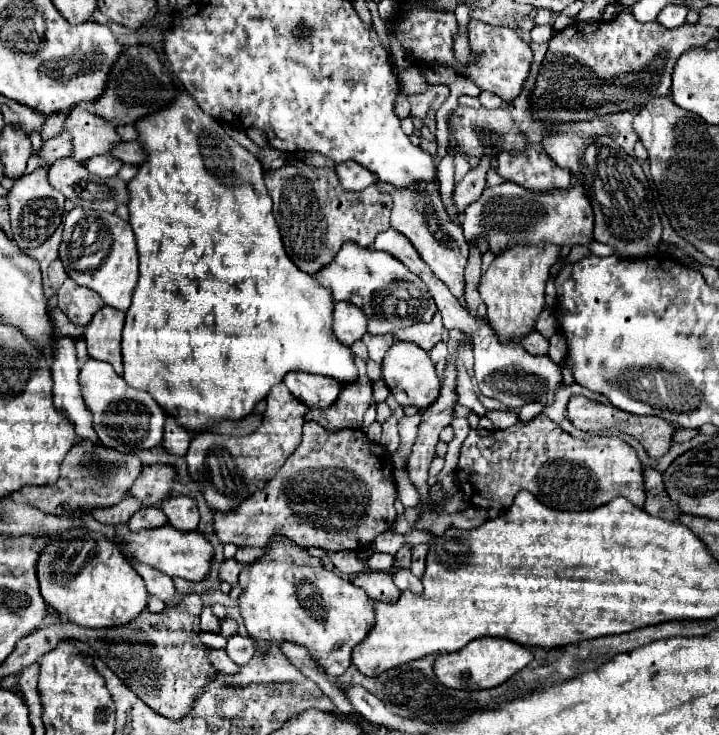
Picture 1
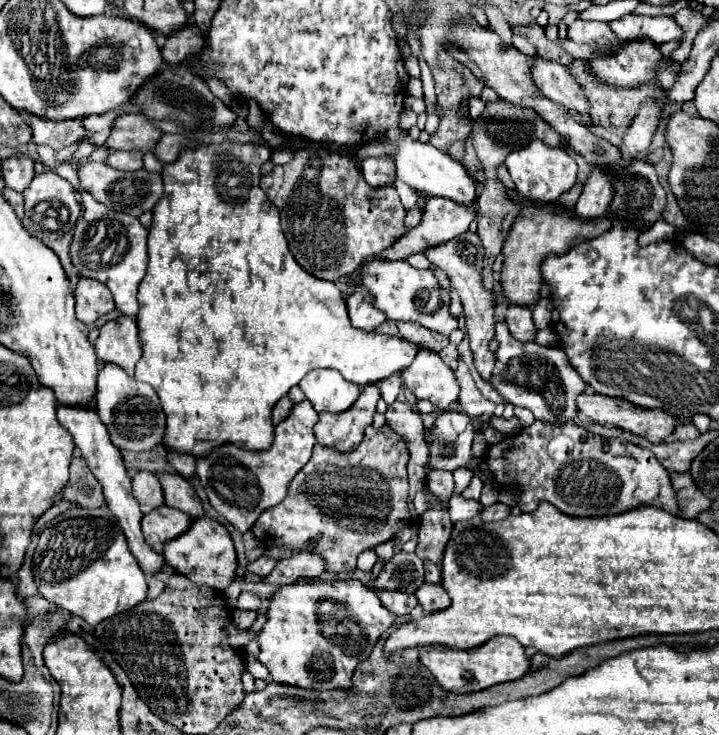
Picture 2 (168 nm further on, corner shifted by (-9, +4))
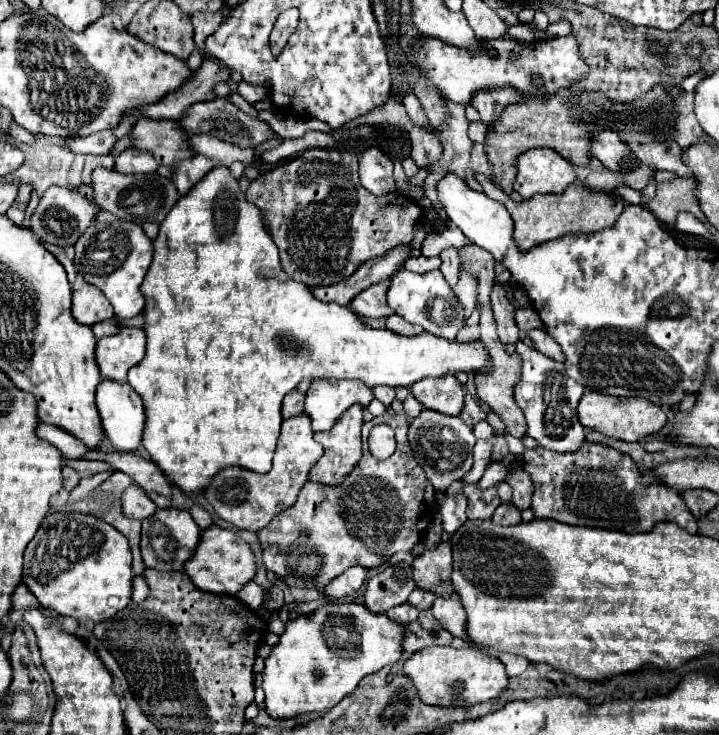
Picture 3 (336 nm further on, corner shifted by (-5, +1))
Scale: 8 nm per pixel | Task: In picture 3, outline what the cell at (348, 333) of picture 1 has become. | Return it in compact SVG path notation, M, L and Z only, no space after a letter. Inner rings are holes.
M381 281L381 283L367 287L349 303L349 307L357 313L359 319L385 319L385 317L389 317L393 313L393 309L385 301L387 287L389 287L389 281Z

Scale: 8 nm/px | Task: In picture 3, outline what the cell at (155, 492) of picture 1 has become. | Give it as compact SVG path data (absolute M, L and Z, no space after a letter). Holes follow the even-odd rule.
M131 485L129 489L125 489L121 503L123 503L123 513L131 519L145 519L157 511L155 503L139 485Z

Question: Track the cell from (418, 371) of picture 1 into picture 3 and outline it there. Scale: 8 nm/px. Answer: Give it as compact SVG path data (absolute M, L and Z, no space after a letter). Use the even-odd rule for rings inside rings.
M443 375L443 379L421 379L409 389L425 409L435 409L445 415L459 415L463 409L463 391L455 375Z

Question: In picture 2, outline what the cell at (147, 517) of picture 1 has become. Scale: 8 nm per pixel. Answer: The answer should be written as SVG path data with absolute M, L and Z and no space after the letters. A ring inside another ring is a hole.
M159 506L143 516L141 528L145 542L157 552L163 554L163 546L175 538L179 538L191 526L193 518L181 510Z

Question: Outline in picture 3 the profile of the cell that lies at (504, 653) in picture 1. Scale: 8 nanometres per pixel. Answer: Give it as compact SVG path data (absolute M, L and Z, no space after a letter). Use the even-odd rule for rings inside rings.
M427 647L415 651L403 667L405 675L413 679L413 685L419 691L419 697L429 705L441 707L471 707L501 695L507 687L509 677L505 665L491 655L469 649L453 649L453 647Z

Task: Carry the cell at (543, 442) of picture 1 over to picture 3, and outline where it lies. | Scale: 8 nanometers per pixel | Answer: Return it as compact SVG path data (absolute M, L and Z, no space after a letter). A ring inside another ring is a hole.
M583 441L579 451L569 451L567 455L543 447L525 449L521 455L521 467L529 473L535 485L531 503L535 519L619 529L625 533L641 533L649 531L657 521L673 521L689 533L697 533L697 521L677 491L671 491L659 481L645 485L637 463L629 455L603 443Z

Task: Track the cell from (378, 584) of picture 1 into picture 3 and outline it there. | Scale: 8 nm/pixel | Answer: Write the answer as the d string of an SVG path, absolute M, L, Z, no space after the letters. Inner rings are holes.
M401 603L399 607L391 607L391 611L387 611L387 617L401 623L401 625L407 625L411 621L415 621L419 615L419 609L411 607L409 603Z

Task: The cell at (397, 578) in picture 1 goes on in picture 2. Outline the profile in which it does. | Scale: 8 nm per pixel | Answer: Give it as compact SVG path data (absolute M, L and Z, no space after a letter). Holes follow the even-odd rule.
M423 584L415 596L425 612L437 612L451 606L451 598L441 584Z

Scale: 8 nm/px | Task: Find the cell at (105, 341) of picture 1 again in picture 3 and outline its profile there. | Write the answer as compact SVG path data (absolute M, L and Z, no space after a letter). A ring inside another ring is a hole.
M121 327L119 333L101 337L95 347L95 359L103 379L125 381L127 371L145 355L145 333L135 327Z

